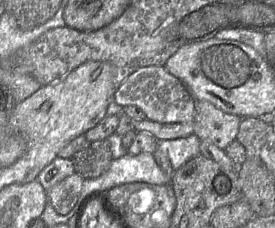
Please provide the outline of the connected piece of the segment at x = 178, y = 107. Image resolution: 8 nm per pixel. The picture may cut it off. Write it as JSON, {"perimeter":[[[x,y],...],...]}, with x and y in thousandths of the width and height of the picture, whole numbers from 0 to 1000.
{"perimeter":[[[531,289],[498,303],[473,325],[422,390],[407,443],[455,469],[469,461],[498,465],[520,482],[531,522],[578,539],[676,539],[702,535],[709,518],[709,434],[669,373],[669,364],[611,316],[596,289]]]}

